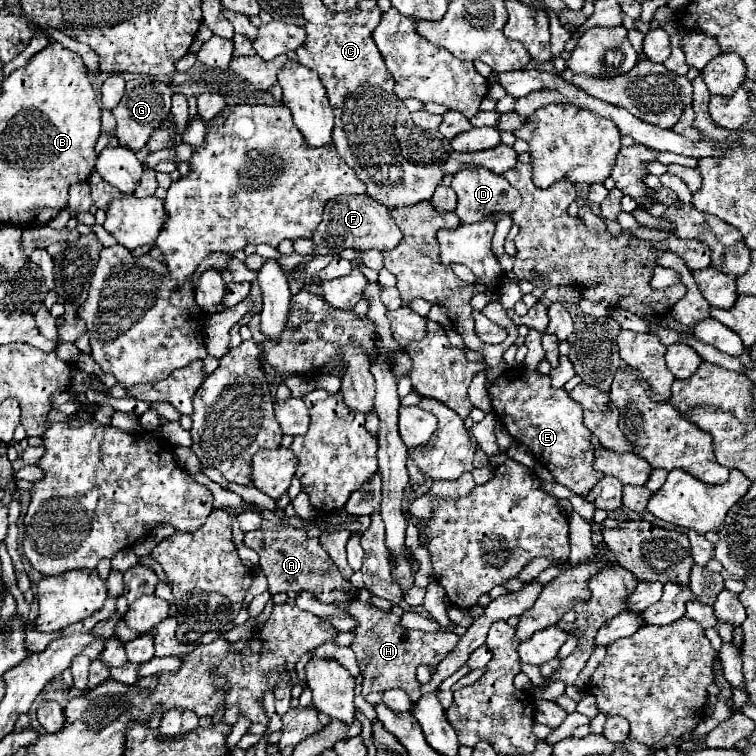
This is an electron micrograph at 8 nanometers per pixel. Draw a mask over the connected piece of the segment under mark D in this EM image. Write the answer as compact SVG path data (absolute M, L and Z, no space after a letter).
M465 167L461 171L457 171L451 177L451 187L457 193L457 217L461 217L463 223L473 223L473 221L481 221L481 219L493 219L499 221L503 215L511 215L519 205L521 205L521 195L509 187L509 183L505 183L503 175L497 175L485 167Z

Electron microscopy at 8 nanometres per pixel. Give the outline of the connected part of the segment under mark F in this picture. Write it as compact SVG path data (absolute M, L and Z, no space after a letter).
M337 195L337 199L331 199L327 203L323 221L313 233L313 243L317 255L329 255L345 247L363 251L367 249L387 251L397 247L397 243L401 243L401 237L403 237L401 229L391 219L389 211L385 211L385 207L381 207L377 201L369 199L367 195Z

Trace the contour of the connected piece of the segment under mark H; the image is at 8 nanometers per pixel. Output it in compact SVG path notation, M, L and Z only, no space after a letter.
M353 601L347 609L347 613L357 621L357 627L351 631L353 643L349 645L359 661L359 669L363 675L363 689L361 695L367 697L373 691L389 691L389 689L403 689L411 701L417 701L419 681L415 679L415 671L419 665L437 667L441 659L457 645L459 635L451 631L427 631L405 629L399 625L399 619L403 615L403 609L399 605L393 605L391 611L383 611L379 607L373 607L369 603Z

